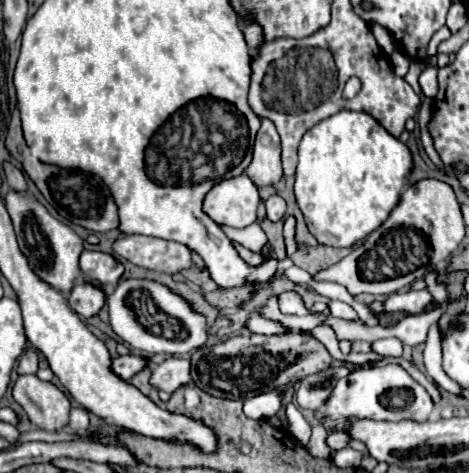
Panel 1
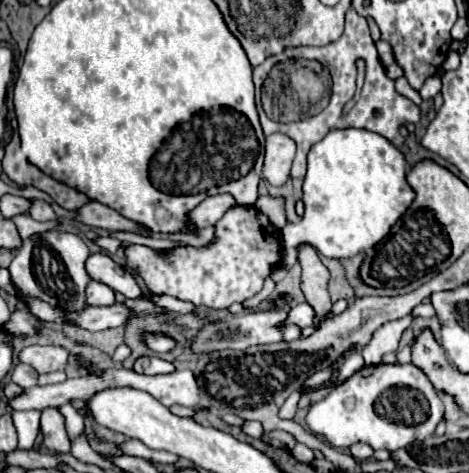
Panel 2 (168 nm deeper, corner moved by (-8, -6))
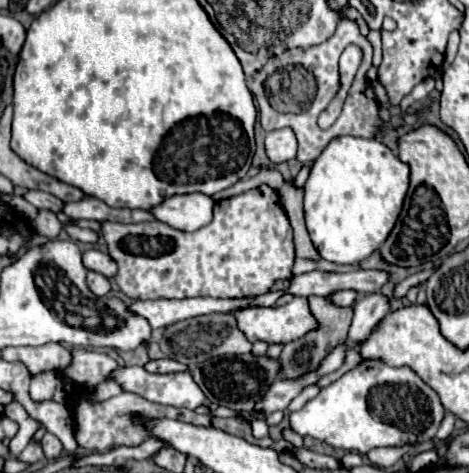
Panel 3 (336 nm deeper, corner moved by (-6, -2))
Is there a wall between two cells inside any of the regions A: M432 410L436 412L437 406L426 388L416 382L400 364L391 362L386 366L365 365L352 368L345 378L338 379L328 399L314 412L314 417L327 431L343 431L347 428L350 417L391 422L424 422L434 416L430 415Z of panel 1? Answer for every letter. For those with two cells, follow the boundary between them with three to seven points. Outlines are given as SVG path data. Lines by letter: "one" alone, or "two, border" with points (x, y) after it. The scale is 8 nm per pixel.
A: one

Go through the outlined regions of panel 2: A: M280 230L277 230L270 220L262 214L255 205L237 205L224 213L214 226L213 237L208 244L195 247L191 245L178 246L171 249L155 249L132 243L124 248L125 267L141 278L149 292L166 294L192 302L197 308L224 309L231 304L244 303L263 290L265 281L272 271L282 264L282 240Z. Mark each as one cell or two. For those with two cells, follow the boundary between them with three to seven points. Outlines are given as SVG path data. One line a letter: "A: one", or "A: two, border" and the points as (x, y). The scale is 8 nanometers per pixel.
A: one

